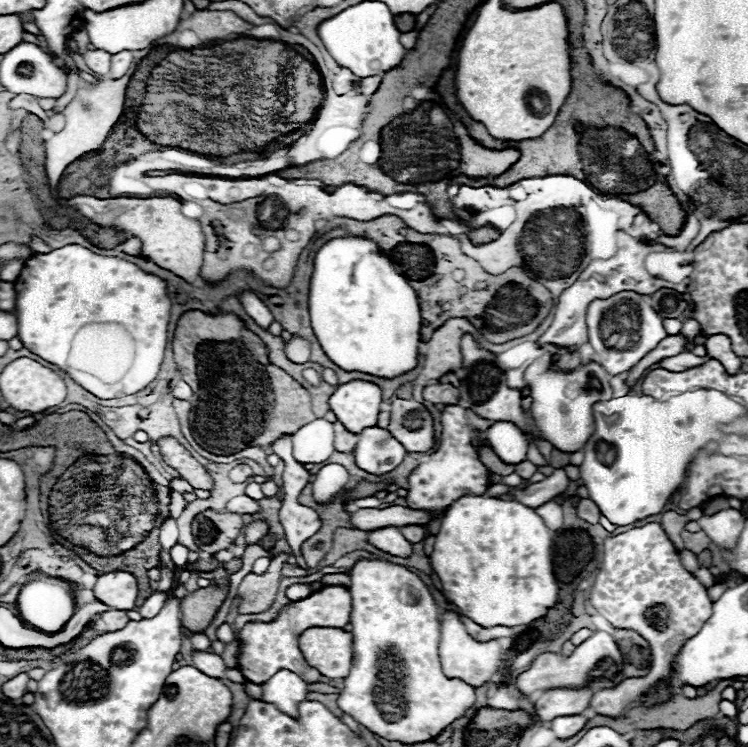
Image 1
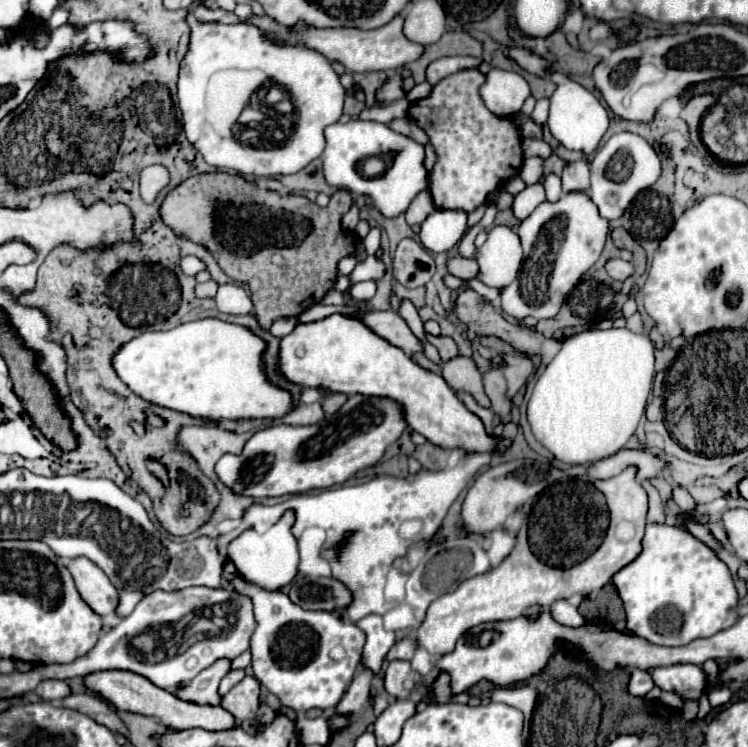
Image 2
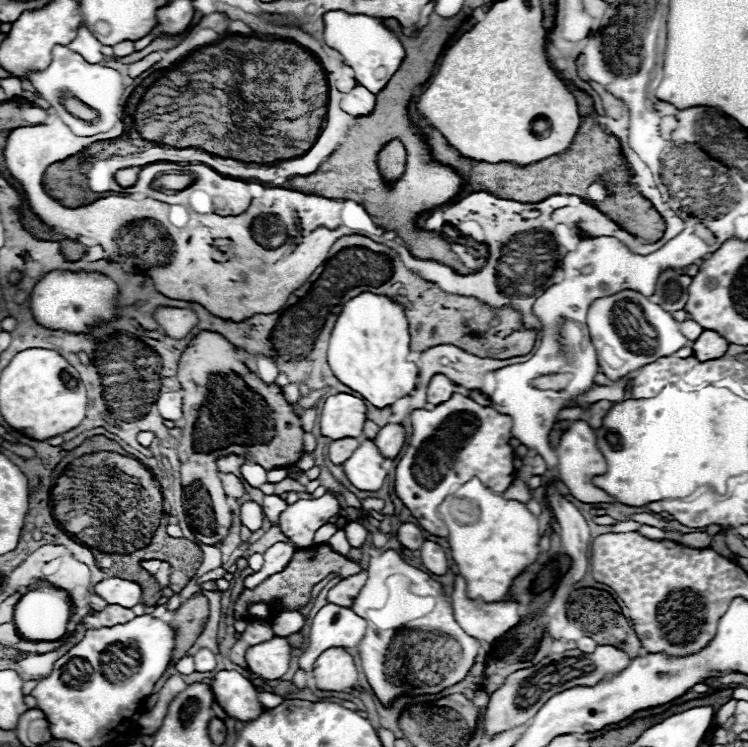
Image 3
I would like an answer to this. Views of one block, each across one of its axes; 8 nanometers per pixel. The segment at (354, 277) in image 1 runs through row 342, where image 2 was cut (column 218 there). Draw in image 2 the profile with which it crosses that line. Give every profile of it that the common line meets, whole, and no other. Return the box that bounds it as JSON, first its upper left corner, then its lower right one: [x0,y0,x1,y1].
[114,318,294,420]

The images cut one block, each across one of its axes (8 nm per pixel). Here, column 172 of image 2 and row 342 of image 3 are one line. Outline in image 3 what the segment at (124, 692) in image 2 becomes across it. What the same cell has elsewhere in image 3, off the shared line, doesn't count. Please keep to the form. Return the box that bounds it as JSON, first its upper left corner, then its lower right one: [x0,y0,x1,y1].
[692,330,730,362]

